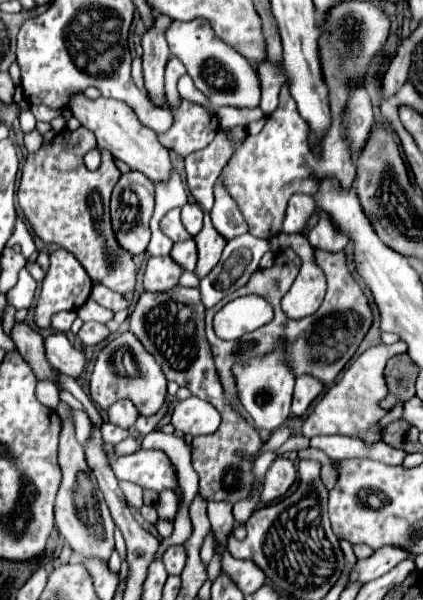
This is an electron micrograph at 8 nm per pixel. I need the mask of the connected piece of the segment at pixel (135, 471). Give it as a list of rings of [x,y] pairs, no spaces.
[[[102,444],[104,452],[110,454],[110,466],[118,480],[130,480],[142,488],[162,492],[164,488],[176,488],[176,476],[172,462],[162,450],[144,450],[140,448],[134,454],[116,456],[114,444]]]

